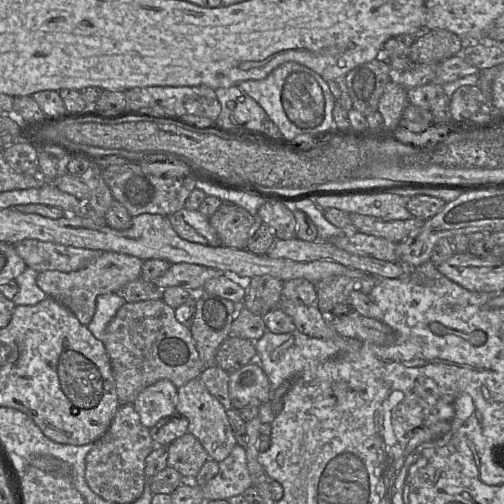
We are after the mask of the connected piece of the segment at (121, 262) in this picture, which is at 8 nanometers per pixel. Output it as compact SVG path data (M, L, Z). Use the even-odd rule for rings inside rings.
M104 251L83 268L72 272L43 271L36 278L38 287L47 295L68 308L85 326L88 326L96 310L96 298L107 293L116 293L128 283L140 277L143 261L137 257Z

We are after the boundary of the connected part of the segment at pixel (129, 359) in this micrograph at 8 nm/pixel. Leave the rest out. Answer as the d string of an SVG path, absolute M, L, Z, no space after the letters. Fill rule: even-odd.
M163 299L131 302L123 305L108 323L103 344L111 361L120 405L133 404L137 395L144 388L159 380L167 379L179 388L190 380L198 378L205 369L193 341L190 328L176 320L175 309L167 305Z

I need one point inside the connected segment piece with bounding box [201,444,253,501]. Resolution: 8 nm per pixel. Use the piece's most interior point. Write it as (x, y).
(232, 479)

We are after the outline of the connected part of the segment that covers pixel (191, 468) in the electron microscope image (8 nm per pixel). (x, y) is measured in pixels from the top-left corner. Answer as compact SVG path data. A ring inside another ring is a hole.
M189 432L166 448L167 466L177 470L185 481L193 481L202 465L209 459L200 441Z

